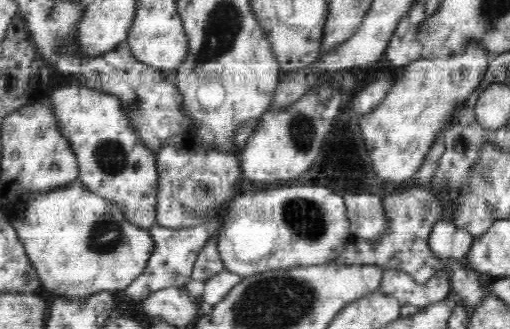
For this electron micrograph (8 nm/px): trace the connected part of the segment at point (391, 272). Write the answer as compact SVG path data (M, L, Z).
M384 269L380 292L394 296L401 306L413 305L423 309L449 295L450 278L441 269L427 282L419 284L410 274L397 269Z

